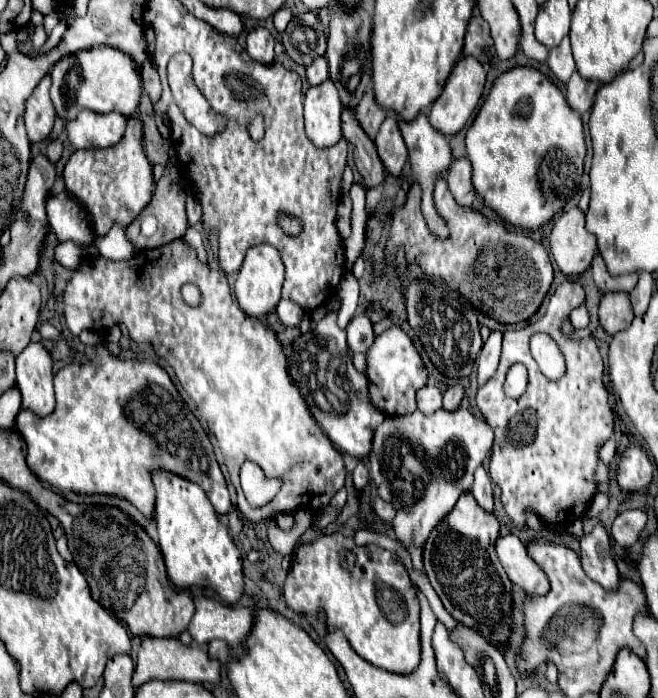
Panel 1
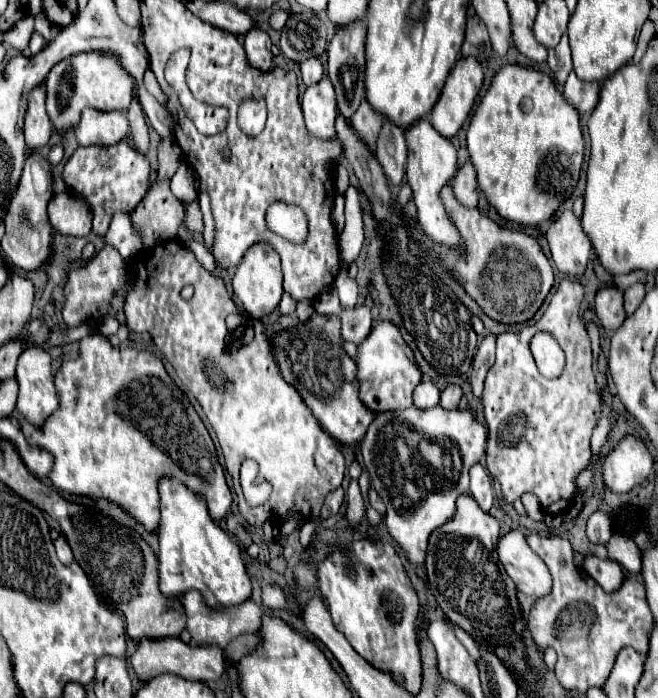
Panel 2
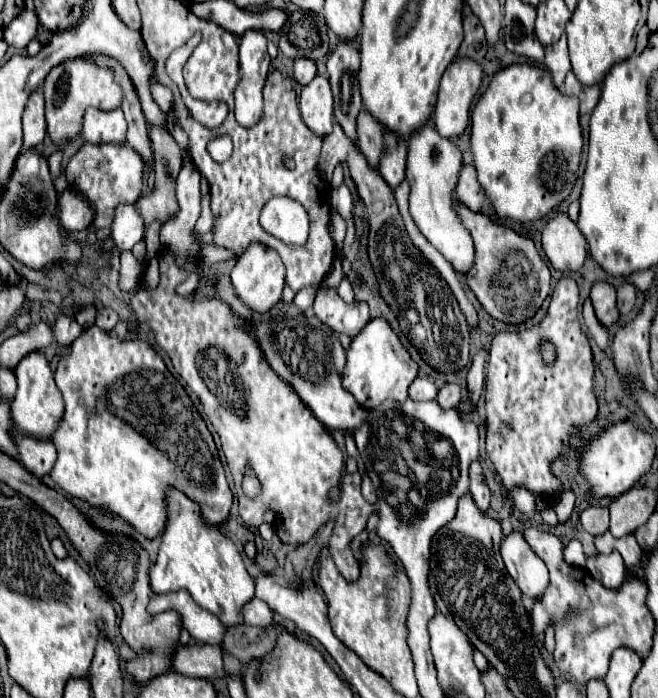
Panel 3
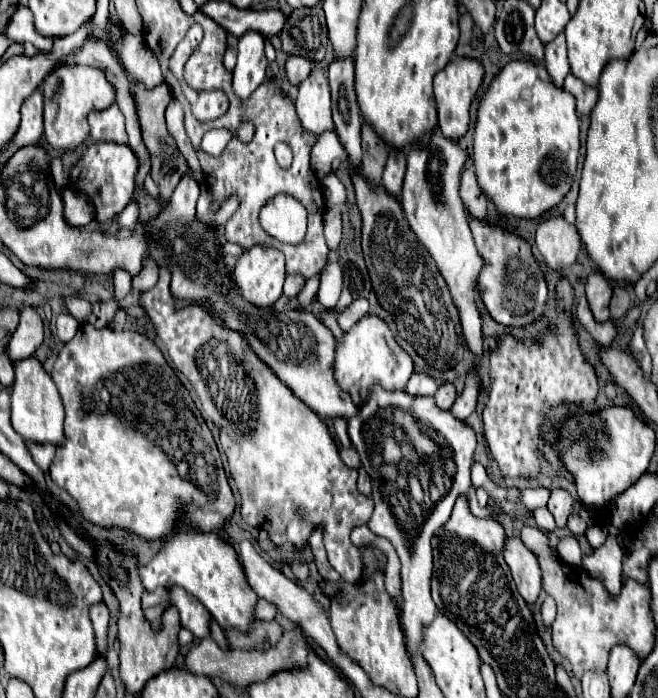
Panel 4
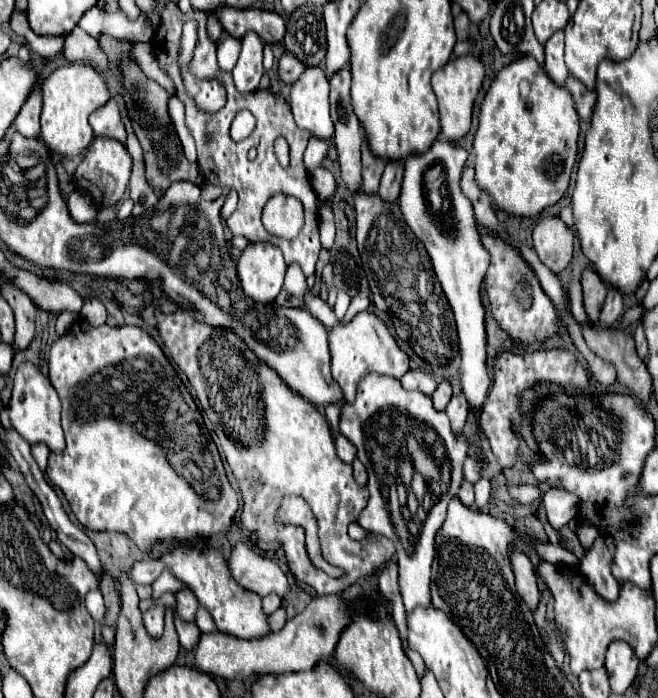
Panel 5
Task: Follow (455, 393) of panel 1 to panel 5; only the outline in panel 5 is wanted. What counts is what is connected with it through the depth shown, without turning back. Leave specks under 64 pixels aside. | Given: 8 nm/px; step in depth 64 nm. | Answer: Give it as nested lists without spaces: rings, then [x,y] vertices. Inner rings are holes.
[[[440,382],[438,388],[434,390],[434,394],[430,396],[432,398],[432,404],[436,410],[444,410],[452,398],[452,388],[448,382]]]

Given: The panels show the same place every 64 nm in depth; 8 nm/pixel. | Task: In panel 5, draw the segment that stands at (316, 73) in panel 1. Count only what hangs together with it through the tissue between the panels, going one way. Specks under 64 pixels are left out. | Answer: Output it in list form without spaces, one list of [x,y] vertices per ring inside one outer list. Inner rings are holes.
[[[284,52],[278,60],[278,76],[286,84],[294,84],[304,70],[304,64],[300,64],[300,60],[296,60],[296,56],[292,56],[290,52]]]

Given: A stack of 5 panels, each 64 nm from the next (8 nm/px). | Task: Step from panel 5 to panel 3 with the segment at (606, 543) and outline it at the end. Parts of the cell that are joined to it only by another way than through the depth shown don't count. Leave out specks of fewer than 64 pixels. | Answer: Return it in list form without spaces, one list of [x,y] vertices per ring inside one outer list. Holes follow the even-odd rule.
[[[614,550],[610,554],[596,554],[586,560],[586,570],[592,578],[602,582],[606,588],[616,590],[622,586],[626,578],[626,566],[622,562],[622,556]]]

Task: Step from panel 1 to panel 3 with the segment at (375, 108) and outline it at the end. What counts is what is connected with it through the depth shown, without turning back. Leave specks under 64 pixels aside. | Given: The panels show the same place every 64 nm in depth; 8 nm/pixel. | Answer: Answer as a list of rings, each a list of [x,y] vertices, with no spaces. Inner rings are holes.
[[[360,110],[360,116],[358,116],[358,148],[364,154],[366,162],[372,168],[378,168],[382,158],[382,148],[384,148],[382,126],[364,110]]]

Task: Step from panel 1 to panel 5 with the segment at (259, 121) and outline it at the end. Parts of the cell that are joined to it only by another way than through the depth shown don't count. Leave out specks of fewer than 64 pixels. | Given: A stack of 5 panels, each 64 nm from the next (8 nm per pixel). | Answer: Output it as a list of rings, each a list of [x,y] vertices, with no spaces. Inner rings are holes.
[[[254,32],[244,36],[240,58],[232,70],[234,84],[236,84],[238,92],[254,92],[258,88],[260,78],[264,74],[262,48],[264,48],[262,40]]]

